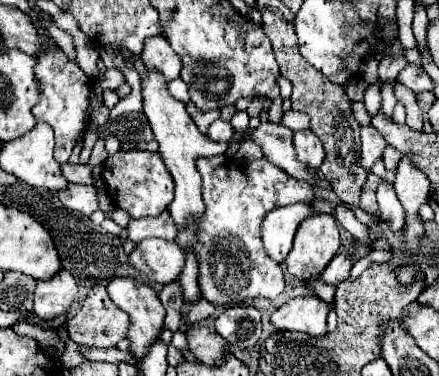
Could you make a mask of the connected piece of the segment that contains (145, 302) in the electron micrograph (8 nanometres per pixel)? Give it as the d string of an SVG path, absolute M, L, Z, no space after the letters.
M112 277L108 283L108 295L114 301L116 307L120 307L122 311L126 311L130 315L130 329L128 329L128 341L130 341L130 351L134 353L134 357L144 357L148 353L148 349L156 343L162 325L164 325L164 307L158 299L158 295L154 293L154 289L140 281L140 279L132 279L132 277Z

